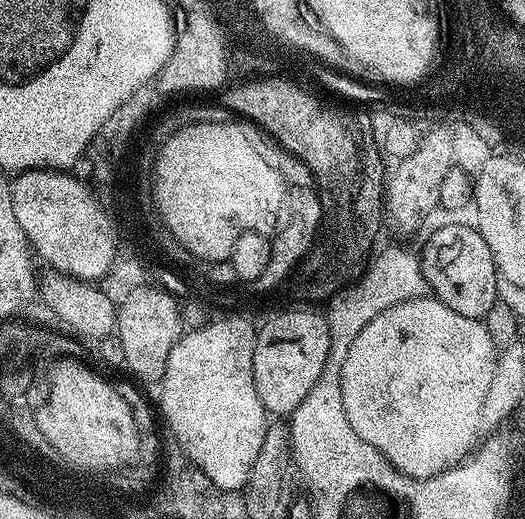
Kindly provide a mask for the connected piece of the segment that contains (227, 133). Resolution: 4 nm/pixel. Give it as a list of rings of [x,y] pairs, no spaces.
[[[233,123],[221,124],[195,124],[182,127],[179,132],[175,132],[171,137],[165,137],[163,144],[159,146],[158,152],[154,157],[154,176],[152,178],[152,195],[154,198],[154,209],[158,214],[164,228],[167,229],[173,239],[180,244],[191,256],[204,262],[227,262],[231,255],[231,249],[235,241],[244,232],[258,232],[267,234],[272,231],[276,223],[276,215],[280,205],[285,203],[286,188],[284,181],[280,178],[280,173],[248,142],[248,137],[240,133],[240,129]]]

